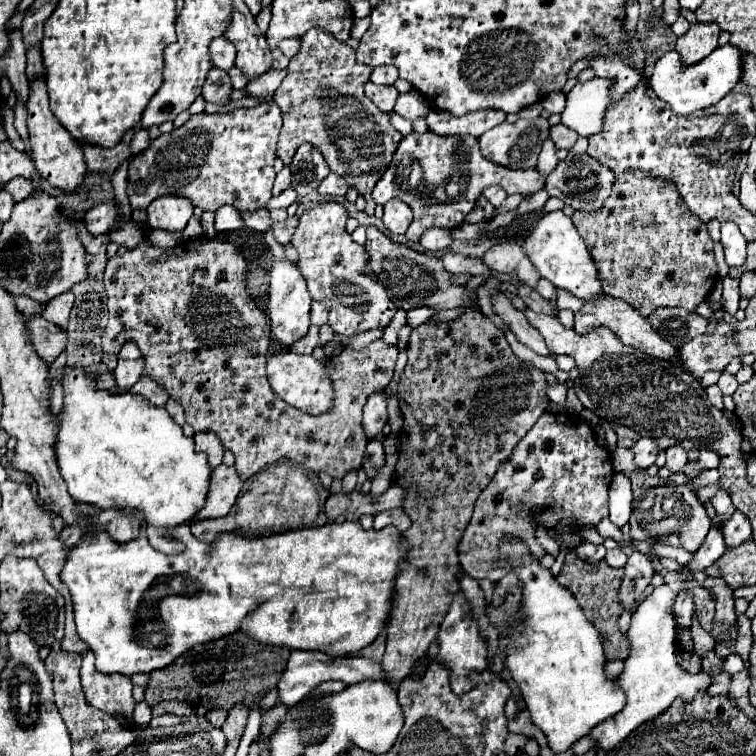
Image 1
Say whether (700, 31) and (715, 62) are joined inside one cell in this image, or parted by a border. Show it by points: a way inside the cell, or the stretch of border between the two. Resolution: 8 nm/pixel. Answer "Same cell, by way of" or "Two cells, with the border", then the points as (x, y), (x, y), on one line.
Two cells, with the border (675, 49), (681, 55), (681, 60), (686, 65), (693, 65), (706, 58), (718, 45)

